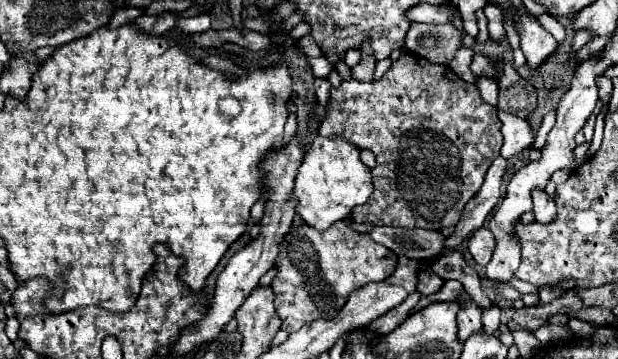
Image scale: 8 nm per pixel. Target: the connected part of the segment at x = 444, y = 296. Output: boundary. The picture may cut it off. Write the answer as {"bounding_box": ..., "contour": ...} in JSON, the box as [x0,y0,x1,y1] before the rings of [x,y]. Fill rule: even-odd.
{"bounding_box":[411,280,463,312],"contour":[[[445,280],[443,286],[441,286],[435,294],[431,294],[431,296],[427,296],[427,298],[421,298],[411,312],[417,312],[417,310],[421,310],[421,308],[425,308],[425,306],[429,306],[429,304],[433,304],[433,302],[451,302],[451,300],[455,300],[461,292],[463,292],[463,284],[461,284],[461,282],[457,282],[457,280]]]}

